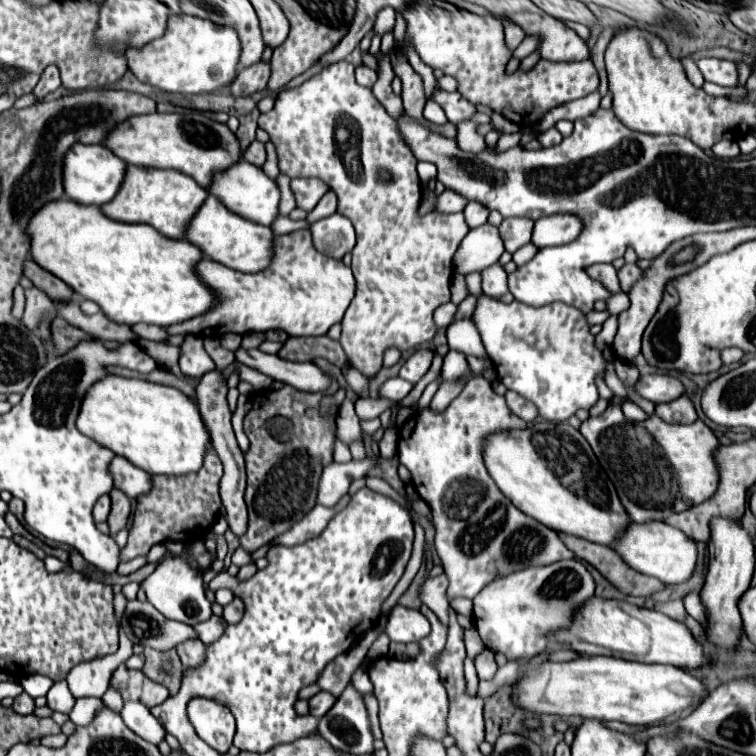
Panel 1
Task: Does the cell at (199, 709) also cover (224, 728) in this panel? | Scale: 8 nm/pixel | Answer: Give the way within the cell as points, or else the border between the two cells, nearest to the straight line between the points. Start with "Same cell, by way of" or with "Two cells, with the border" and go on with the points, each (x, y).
Same cell, by way of (209, 724)

